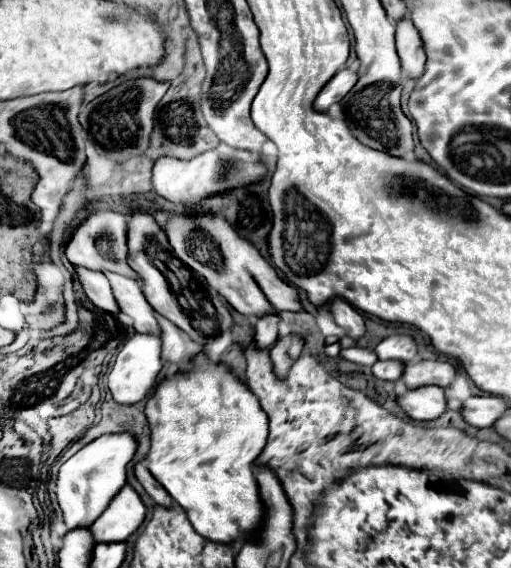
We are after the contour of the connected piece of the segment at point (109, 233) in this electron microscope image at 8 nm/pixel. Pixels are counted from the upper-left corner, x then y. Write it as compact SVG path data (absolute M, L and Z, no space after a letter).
M99 211L95 215L89 215L79 225L73 239L67 243L65 255L69 263L75 267L85 267L91 271L101 271L101 273L111 271L111 273L119 273L141 283L141 277L127 265L127 219L119 213Z

